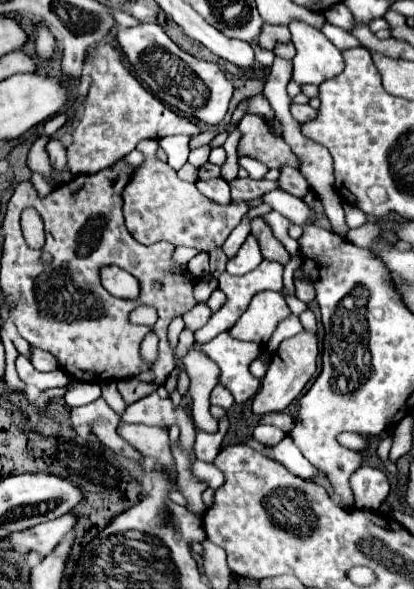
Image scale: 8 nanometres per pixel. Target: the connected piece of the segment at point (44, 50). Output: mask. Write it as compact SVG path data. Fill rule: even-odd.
M37 27L37 57L51 59L55 55L55 37L47 27Z

